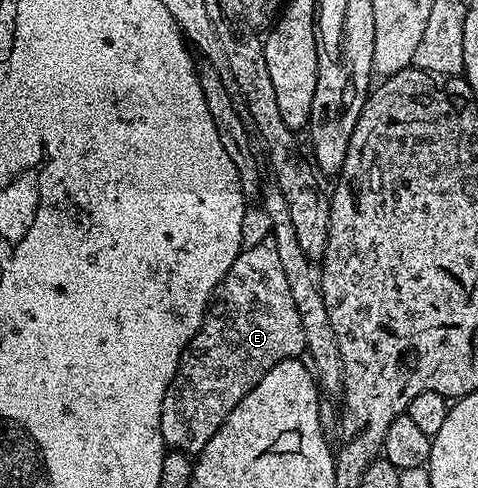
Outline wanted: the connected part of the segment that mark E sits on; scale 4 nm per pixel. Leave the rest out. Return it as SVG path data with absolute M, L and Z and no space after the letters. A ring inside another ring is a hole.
M271 236L265 238L260 246L248 245L240 250L237 260L233 260L233 268L225 272L221 284L215 290L211 305L203 316L201 328L183 349L173 380L165 392L165 400L161 404L161 436L164 447L172 451L188 456L199 455L213 432L225 424L225 416L229 416L229 412L233 412L233 408L237 408L237 404L249 396L249 392L259 383L261 376L273 368L273 364L286 358L299 358L307 349L305 329L293 302L289 281L281 268L275 241Z

